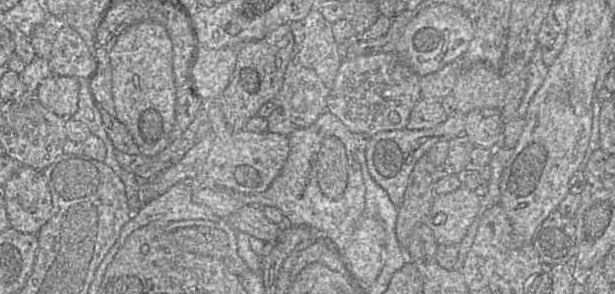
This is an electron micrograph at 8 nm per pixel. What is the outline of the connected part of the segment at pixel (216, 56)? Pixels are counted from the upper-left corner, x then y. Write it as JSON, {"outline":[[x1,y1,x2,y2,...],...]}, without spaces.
{"outline":[[201,46,193,68,193,79,202,101,216,101,230,83,236,66,234,48]]}

